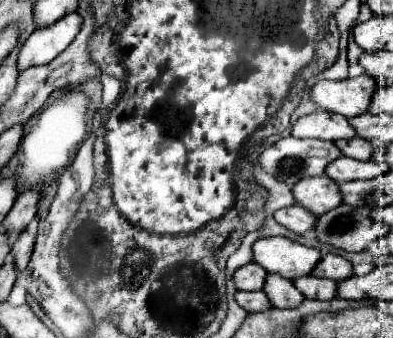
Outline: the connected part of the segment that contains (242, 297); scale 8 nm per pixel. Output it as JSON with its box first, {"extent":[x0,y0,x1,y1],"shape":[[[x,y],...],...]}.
{"extent":[236,291,270,313],"shape":[[[236,291],[236,303],[246,309],[248,313],[258,313],[262,309],[270,309],[270,301],[266,297],[264,291],[254,291],[254,293],[248,293],[248,291]]]}

